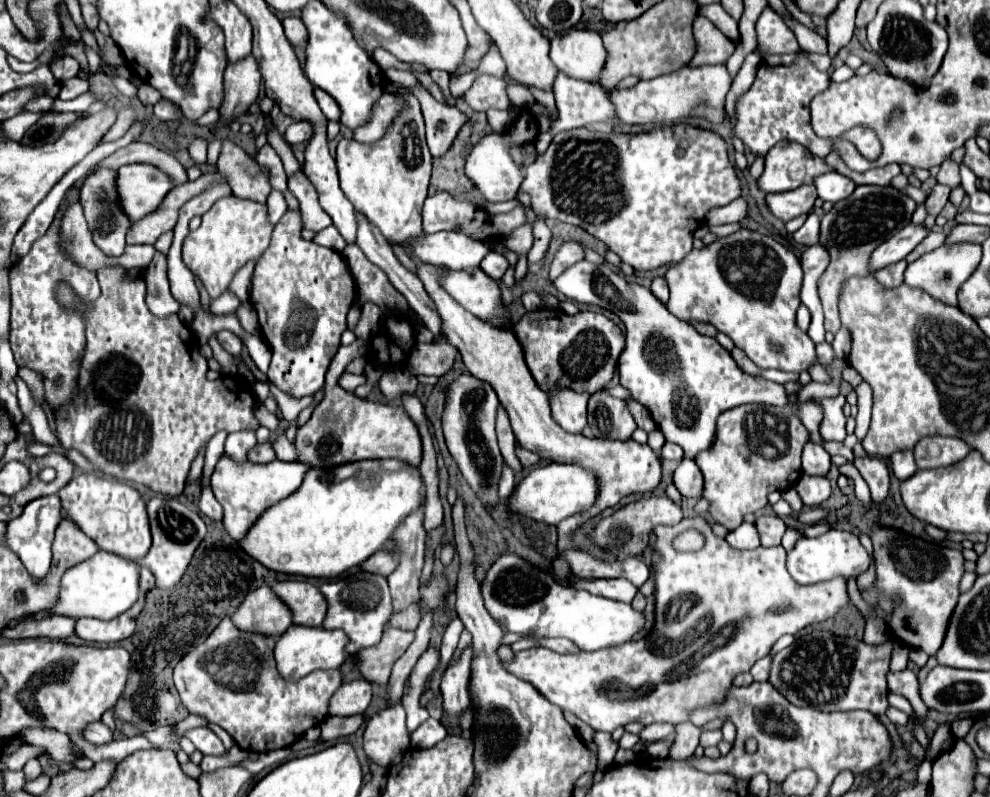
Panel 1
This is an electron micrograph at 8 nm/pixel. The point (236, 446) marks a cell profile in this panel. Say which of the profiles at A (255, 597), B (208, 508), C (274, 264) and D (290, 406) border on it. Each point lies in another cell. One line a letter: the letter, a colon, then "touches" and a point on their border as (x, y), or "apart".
A: apart
B: apart
C: apart
D: apart

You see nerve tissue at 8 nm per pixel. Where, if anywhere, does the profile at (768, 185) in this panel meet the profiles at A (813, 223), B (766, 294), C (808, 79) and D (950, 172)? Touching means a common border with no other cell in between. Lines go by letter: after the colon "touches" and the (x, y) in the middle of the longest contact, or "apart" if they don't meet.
A: apart
B: apart
C: touches (797, 143)
D: apart

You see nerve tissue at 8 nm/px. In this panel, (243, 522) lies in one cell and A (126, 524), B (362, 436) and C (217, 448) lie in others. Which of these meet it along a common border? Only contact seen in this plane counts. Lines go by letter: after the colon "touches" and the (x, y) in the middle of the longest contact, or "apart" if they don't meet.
A: apart
B: touches (304, 462)
C: touches (215, 468)

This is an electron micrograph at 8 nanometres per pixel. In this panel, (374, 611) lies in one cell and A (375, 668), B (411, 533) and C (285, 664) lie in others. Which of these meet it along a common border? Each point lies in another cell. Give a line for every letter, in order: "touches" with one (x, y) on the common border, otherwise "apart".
A: touches (373, 645)
B: touches (390, 594)
C: touches (345, 635)

